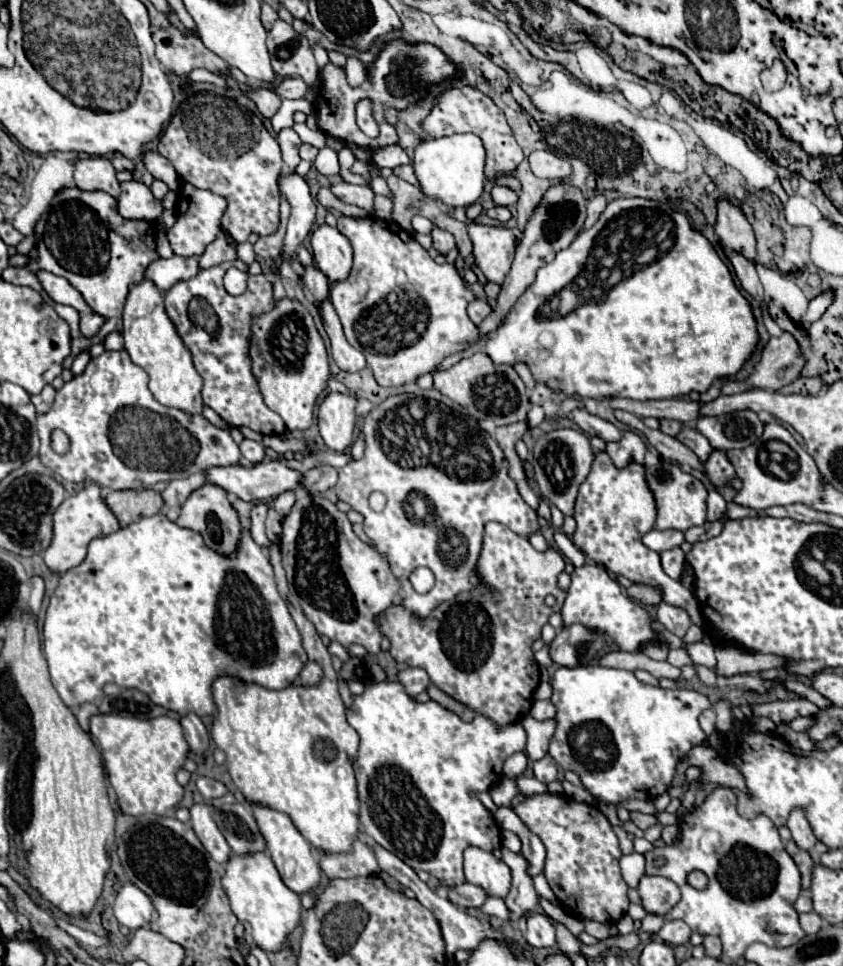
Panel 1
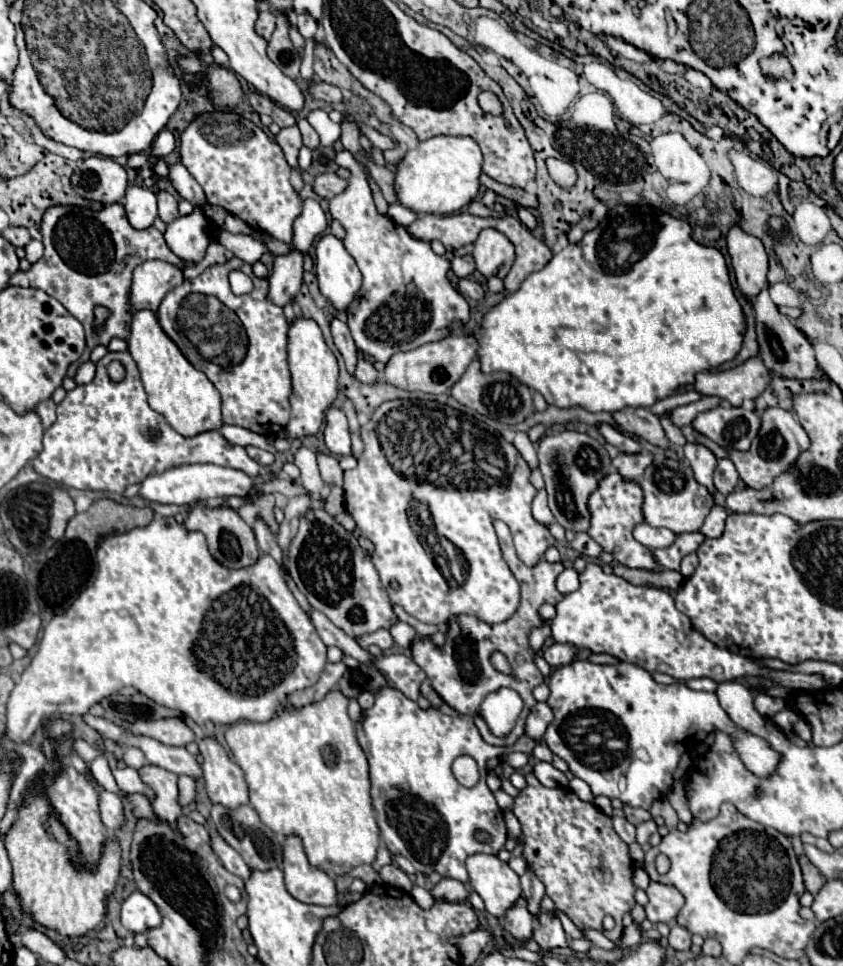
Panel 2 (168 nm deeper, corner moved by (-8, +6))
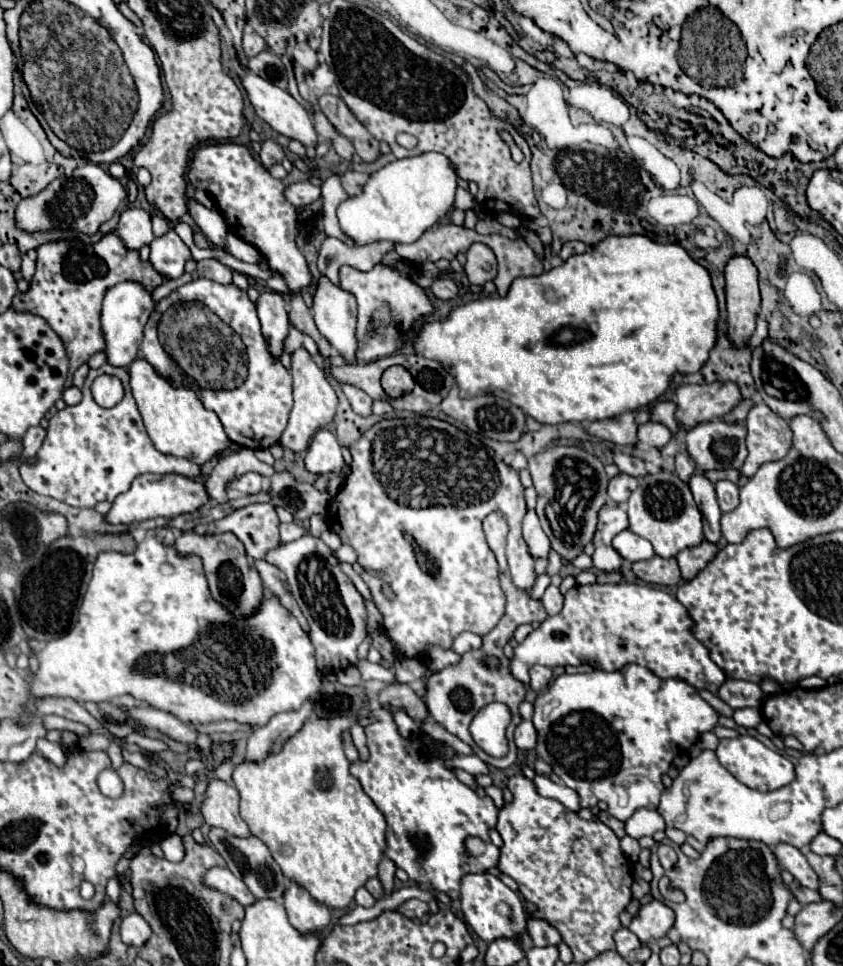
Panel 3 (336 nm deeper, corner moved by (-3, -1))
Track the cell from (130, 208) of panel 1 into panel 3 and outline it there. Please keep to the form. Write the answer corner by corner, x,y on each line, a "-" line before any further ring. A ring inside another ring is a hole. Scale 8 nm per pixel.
127,208
115,232
129,250
141,250
155,238
151,232
151,216
141,208

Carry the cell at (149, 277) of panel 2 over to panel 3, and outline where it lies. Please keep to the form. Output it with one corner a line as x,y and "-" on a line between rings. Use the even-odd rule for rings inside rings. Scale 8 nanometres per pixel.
117,284
113,286
105,300
101,310
101,332
105,340
105,354
107,364
129,368
129,364
139,356
139,344
143,340
143,328
155,310
155,302
151,298
151,292
141,292
141,284

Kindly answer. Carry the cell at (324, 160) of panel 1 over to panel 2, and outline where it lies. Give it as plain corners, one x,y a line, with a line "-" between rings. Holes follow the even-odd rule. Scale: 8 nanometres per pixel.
346,149
336,151
332,161
338,167
348,167
352,171
348,179
350,181
348,189
340,193
338,197
330,199
330,213
334,219
338,219
344,225
346,229
344,245
348,253
356,259
358,269
362,271
362,287
356,293
352,305
348,307
348,327
352,331
352,339
356,347
364,351
368,357
372,357
374,361
388,363
390,357
400,351
410,351
420,345
440,341
448,337
452,331
460,329
470,319
470,305
464,299
464,295
450,283
448,261
436,255
428,241
412,237
406,227
396,225
388,215
380,215
376,211
376,205
374,205
374,199
366,181
366,173
356,163
350,151

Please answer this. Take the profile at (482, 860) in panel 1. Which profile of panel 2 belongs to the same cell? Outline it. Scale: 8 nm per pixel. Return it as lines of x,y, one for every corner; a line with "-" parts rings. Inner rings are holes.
474,853
466,859
466,869
472,889
484,899
486,911
494,917
502,917
522,893
520,877
496,855

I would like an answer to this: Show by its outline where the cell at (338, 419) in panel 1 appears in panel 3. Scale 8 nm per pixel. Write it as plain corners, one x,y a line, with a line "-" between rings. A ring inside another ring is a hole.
327,428
319,430
307,450
305,456
305,468
311,474
329,474
329,472
339,472
343,468
343,456
341,456
341,446

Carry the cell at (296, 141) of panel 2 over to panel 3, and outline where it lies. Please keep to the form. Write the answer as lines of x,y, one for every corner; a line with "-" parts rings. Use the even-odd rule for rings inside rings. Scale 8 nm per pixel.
265,140
263,142
261,152
259,152
259,160
261,160
261,164
265,168
271,168
273,164
279,164
283,158
285,158
283,148
277,142
273,142
273,140

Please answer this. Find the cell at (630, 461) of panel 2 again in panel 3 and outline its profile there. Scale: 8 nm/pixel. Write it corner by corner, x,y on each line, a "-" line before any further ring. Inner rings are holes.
619,474
617,478
613,478
609,482
609,498
615,504
625,504
627,498
629,498
629,494
633,492
633,488
637,488
637,480
631,478
631,476

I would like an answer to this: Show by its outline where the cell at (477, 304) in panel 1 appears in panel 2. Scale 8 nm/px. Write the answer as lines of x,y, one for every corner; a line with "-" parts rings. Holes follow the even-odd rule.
460,279
458,291
460,291
462,295
470,297
470,299
476,299
476,301
484,299
484,289
482,289
476,281
472,281
472,279

